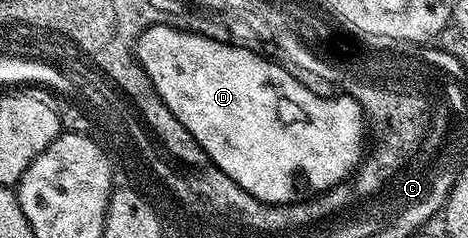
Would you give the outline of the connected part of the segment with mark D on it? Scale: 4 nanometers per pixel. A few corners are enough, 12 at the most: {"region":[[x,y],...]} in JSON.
{"region":[[170,24],[151,90],[261,199],[346,183],[365,115]]}

